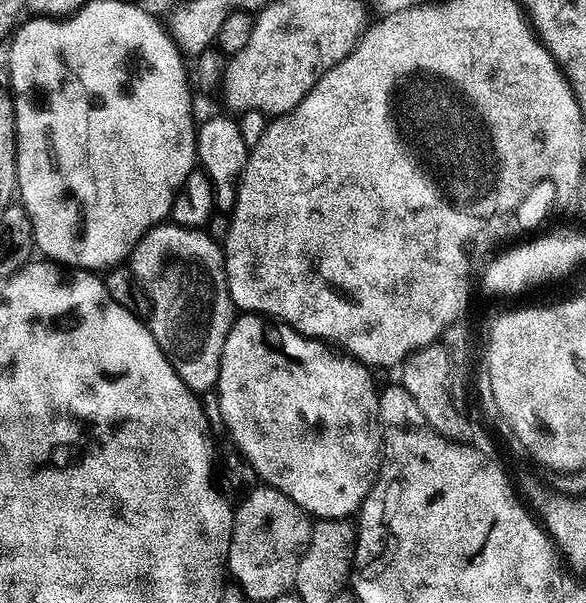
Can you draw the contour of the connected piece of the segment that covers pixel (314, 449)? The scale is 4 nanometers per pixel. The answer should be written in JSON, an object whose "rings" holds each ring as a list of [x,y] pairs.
{"rings":[[[238,315],[227,334],[227,342],[223,342],[223,358],[219,366],[219,378],[215,389],[222,411],[221,424],[233,435],[232,443],[248,458],[258,477],[268,487],[287,494],[287,498],[291,498],[291,502],[295,502],[304,512],[309,513],[310,517],[317,520],[344,520],[352,517],[360,509],[361,503],[365,500],[365,496],[377,478],[381,458],[381,433],[377,422],[379,388],[378,385],[373,385],[372,375],[374,373],[353,356],[342,354],[340,351],[337,351],[338,353],[332,352],[331,349],[333,348],[326,341],[301,336],[288,325],[274,322],[264,315]]]}

